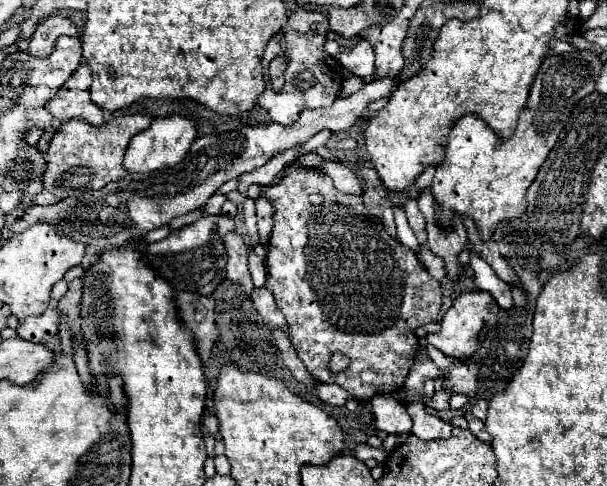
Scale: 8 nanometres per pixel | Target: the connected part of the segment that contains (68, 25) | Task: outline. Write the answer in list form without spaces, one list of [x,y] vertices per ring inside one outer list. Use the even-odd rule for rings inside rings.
[[[52,16],[48,20],[44,20],[42,24],[38,24],[36,32],[30,38],[28,44],[28,54],[36,56],[36,58],[48,58],[54,50],[54,44],[58,40],[58,36],[78,36],[76,26],[64,18],[64,16]]]

